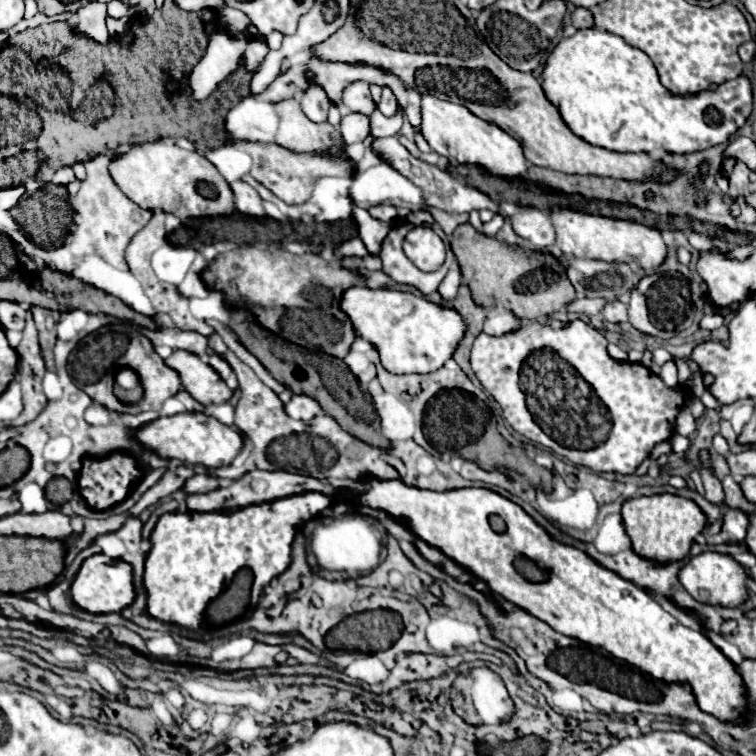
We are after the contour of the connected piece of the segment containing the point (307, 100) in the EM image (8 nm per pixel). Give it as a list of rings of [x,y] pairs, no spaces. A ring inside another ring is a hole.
[[[308,72],[308,82],[310,82],[310,86],[298,94],[298,96],[300,96],[302,112],[304,112],[312,122],[326,122],[326,114],[328,114],[330,100],[328,100],[324,88],[322,88],[322,86],[316,86],[316,84],[312,82],[312,74],[310,74],[310,72]]]

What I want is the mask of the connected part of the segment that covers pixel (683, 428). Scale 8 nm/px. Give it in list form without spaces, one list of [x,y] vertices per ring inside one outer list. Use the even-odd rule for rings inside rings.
[[[682,408],[680,414],[676,418],[676,424],[674,424],[674,430],[682,436],[690,436],[696,430],[696,421],[690,412],[690,408]]]

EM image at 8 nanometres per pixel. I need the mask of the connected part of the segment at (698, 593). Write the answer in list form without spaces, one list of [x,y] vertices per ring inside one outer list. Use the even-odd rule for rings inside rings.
[[[702,552],[698,556],[692,556],[678,574],[682,586],[698,600],[704,604],[720,604],[720,606],[738,606],[746,600],[746,572],[744,568],[726,554],[718,552]]]

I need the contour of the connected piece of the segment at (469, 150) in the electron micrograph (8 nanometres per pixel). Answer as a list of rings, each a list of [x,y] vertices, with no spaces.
[[[424,94],[422,96],[422,134],[434,152],[450,158],[452,162],[478,164],[494,172],[496,176],[510,176],[510,178],[526,176],[528,160],[524,158],[522,146],[502,128],[478,118],[466,106],[440,100],[432,94]]]

